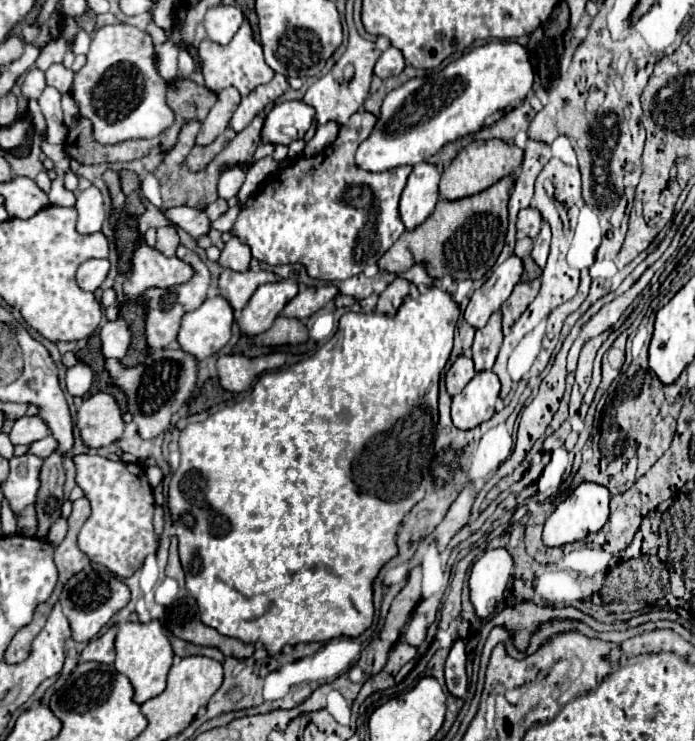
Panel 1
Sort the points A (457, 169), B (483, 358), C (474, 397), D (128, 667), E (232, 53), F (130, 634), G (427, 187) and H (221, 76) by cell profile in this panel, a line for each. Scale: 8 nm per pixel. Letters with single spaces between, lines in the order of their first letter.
A
B
C
D F
E H
G

